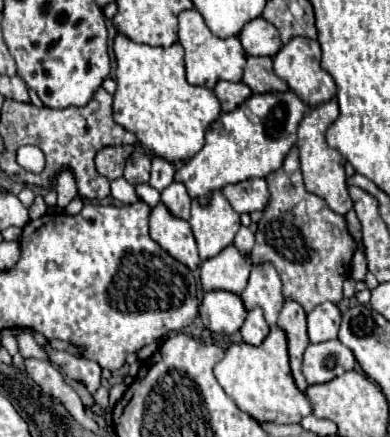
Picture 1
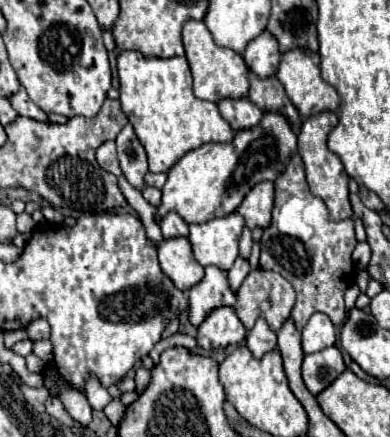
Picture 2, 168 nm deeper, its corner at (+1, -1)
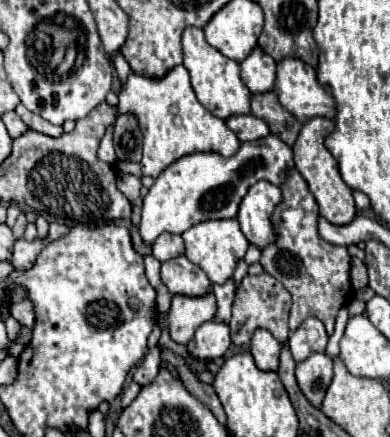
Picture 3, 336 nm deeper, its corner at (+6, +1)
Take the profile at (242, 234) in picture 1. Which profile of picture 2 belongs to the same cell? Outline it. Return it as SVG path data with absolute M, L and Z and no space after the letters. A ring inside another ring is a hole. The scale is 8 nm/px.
M239 257L239 259L235 261L235 265L231 267L231 271L227 273L227 279L229 279L229 287L231 287L231 291L237 291L237 289L241 287L241 283L243 283L243 279L247 277L249 271L251 271L249 261Z

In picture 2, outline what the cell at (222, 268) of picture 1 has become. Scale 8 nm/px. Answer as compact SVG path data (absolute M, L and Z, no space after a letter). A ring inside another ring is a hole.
M205 267L205 277L201 283L189 289L189 323L199 327L205 317L217 307L235 307L235 293L229 289L227 273L219 267Z

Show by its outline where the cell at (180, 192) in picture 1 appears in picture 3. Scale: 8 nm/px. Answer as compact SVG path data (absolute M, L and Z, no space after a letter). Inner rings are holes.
M162 233L152 245L152 255L162 263L180 253L184 253L184 241L180 235L174 235L174 233Z

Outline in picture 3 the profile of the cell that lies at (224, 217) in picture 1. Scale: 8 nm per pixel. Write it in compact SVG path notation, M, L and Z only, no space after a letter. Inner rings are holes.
M220 219L220 221L202 221L200 225L194 225L192 229L182 233L184 245L186 245L186 257L200 265L202 271L208 275L212 283L226 283L226 279L232 277L236 261L244 257L248 249L248 241L244 233L240 231L240 225L236 219Z

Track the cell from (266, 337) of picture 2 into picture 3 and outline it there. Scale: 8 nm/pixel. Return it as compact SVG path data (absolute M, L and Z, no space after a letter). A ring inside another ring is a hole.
M256 329L250 341L250 353L262 371L278 369L280 343L272 337L272 333L268 333L268 329Z

